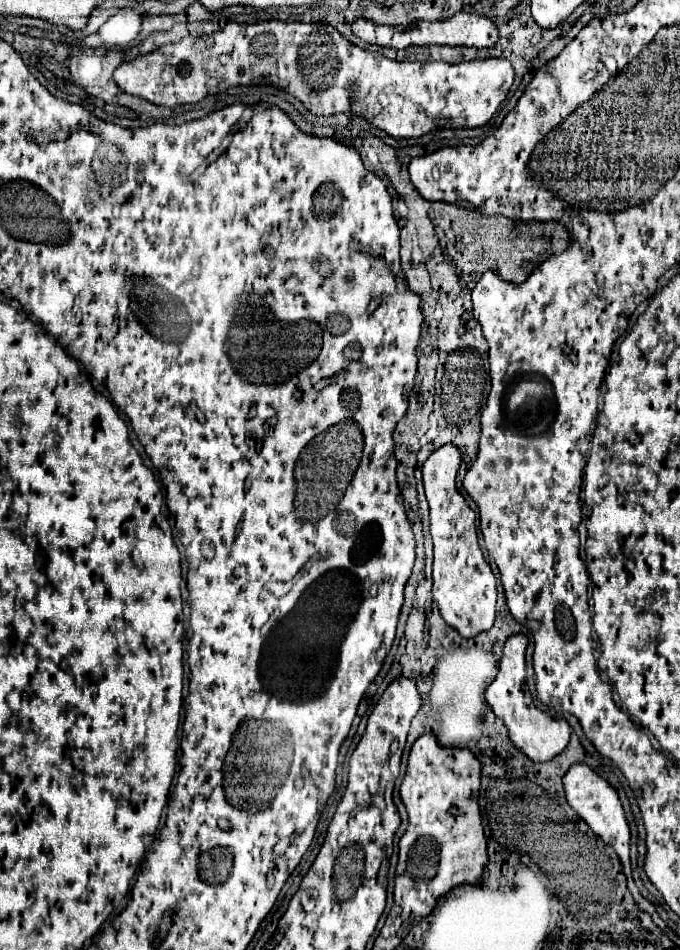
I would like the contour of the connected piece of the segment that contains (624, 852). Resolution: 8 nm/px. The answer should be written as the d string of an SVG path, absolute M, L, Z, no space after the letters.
M573 764L567 774L563 776L563 786L565 786L565 794L567 794L567 802L571 804L571 808L589 824L589 828L601 836L607 844L611 844L621 860L623 872L631 882L631 858L629 858L629 840L631 840L631 830L625 818L625 810L621 806L621 800L615 792L615 788L611 788L611 784L601 778L593 768L589 768L587 764Z

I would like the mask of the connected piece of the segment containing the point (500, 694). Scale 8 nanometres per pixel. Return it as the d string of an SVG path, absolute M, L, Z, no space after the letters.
M513 634L507 638L507 642L503 646L501 662L499 662L499 674L493 680L493 684L487 688L485 698L487 698L487 704L493 708L495 716L499 716L505 722L513 744L525 756L529 756L533 762L547 762L547 760L555 758L559 752L563 752L563 748L569 744L571 728L565 718L553 718L551 714L537 708L533 704L533 700L529 700L521 692L521 682L525 678L527 644L529 644L529 640L525 634Z

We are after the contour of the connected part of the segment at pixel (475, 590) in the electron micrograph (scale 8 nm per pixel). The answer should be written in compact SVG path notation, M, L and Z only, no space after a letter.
M447 444L425 460L423 488L429 502L429 532L433 538L435 562L433 562L433 598L439 606L443 620L453 626L463 638L473 638L485 630L491 630L496 618L497 581L491 566L483 558L477 544L475 512L465 498L457 492L455 476L461 464L457 448Z

